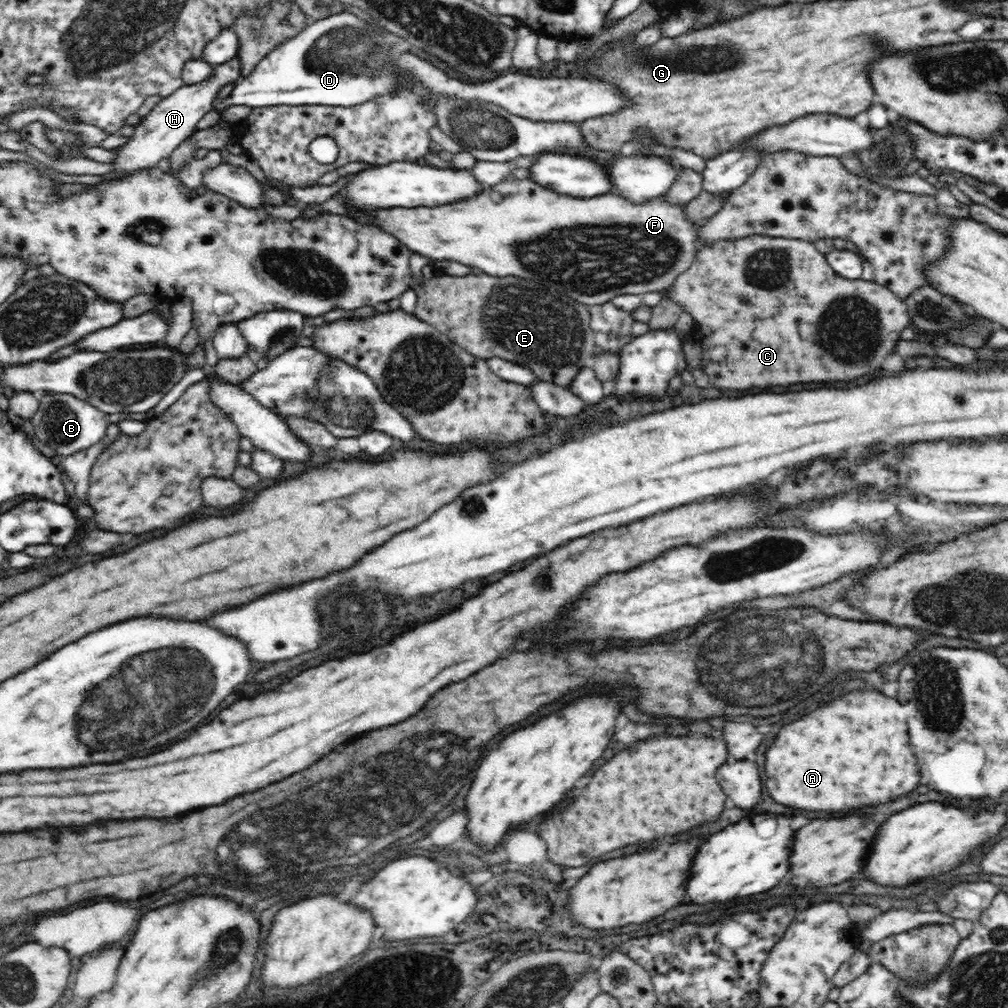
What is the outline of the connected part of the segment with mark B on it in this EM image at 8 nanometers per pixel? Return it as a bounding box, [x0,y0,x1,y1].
[30,393,109,456]

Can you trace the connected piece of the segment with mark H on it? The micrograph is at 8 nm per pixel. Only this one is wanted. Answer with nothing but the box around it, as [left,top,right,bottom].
[110,56,240,176]

